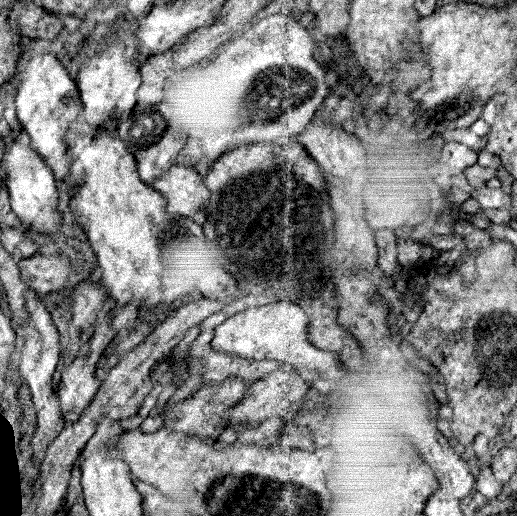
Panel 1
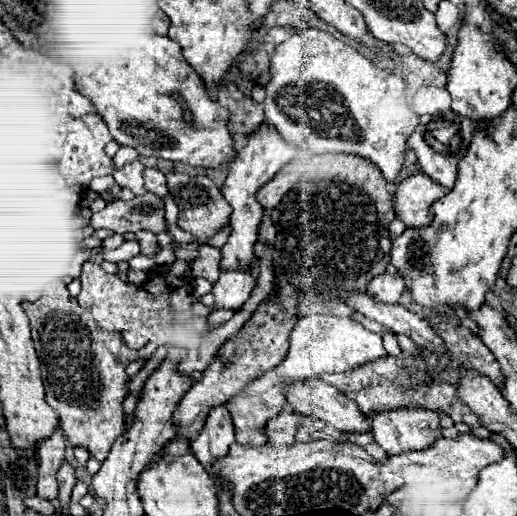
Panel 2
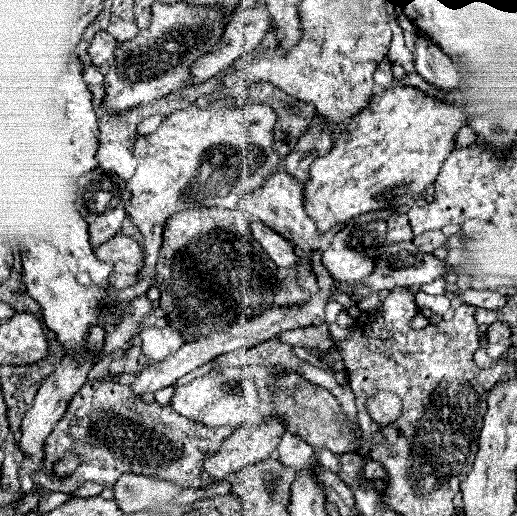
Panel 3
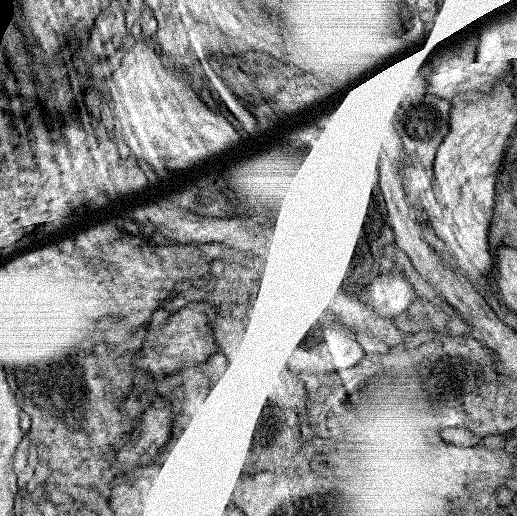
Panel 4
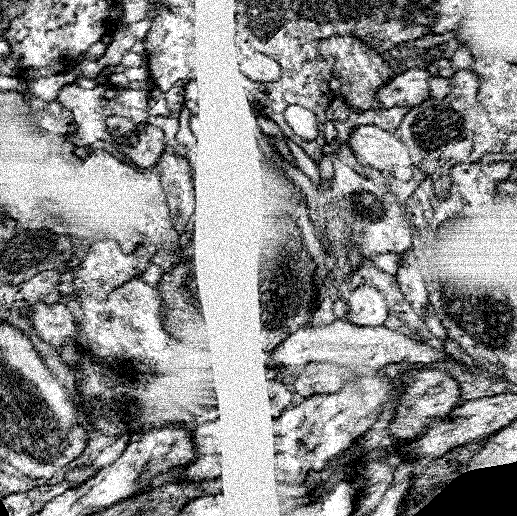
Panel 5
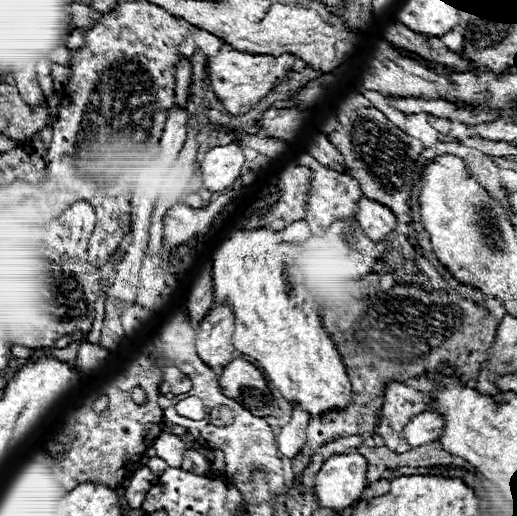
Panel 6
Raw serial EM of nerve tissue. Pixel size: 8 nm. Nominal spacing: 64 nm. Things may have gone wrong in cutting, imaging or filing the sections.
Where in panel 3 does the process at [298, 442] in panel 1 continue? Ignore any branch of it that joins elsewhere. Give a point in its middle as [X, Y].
[232, 510]

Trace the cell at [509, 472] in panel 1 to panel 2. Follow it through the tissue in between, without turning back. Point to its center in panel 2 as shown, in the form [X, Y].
[65, 477]

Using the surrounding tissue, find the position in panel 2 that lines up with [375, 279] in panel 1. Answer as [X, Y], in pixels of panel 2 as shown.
[220, 296]

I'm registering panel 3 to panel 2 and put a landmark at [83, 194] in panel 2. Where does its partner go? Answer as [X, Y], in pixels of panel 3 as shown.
[465, 242]

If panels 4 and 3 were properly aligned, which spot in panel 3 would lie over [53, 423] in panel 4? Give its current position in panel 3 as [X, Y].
[432, 503]

